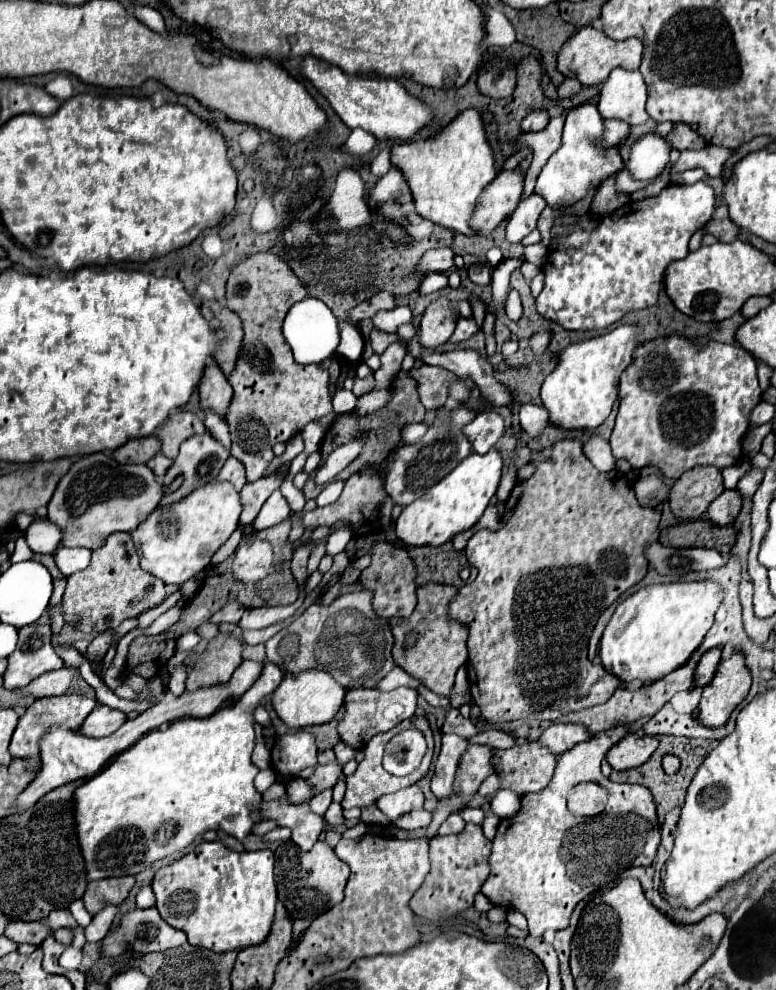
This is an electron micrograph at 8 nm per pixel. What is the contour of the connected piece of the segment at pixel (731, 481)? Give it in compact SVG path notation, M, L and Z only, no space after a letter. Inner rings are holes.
M742 460L742 464L734 464L734 466L730 466L730 468L724 468L722 470L722 476L724 476L724 486L730 490L730 488L736 488L736 484L738 484L738 480L742 478L742 476L746 476L748 472L750 472L750 462L748 460Z

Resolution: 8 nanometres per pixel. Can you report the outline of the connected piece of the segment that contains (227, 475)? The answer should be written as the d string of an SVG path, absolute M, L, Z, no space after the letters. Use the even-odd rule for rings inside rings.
M230 456L226 460L226 464L222 466L222 470L218 474L218 480L228 480L232 484L242 484L242 468L244 468L242 462L236 460L234 456Z

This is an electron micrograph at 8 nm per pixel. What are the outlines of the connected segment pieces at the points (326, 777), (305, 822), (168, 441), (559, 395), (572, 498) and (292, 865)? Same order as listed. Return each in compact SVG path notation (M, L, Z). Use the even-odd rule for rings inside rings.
M336 760L330 762L330 764L324 764L324 766L318 764L314 776L308 780L314 786L314 794L318 794L318 792L322 792L326 788L332 788L336 784L340 772L342 772L342 768L340 768L340 764Z
M284 796L282 800L276 800L276 802L262 802L260 812L262 812L264 818L272 818L280 826L288 826L292 830L292 840L302 850L310 850L312 844L322 834L324 818L312 814L308 810L308 804L306 802L294 806Z
M174 410L170 418L166 420L166 424L156 434L162 440L162 454L168 458L176 458L178 448L184 440L196 434L204 434L204 432L206 428L200 416L192 412L184 412L184 410Z
M620 324L618 328L584 340L570 344L560 350L556 368L546 376L542 384L542 402L550 412L550 422L562 428L598 428L618 398L620 376L626 366L632 362L634 350L642 344L638 336L642 334L642 324Z
M564 438L554 442L550 448L550 456L544 456L544 450L536 452L536 458L528 460L528 464L534 466L534 474L526 480L518 480L510 498L506 500L506 510L502 516L502 526L500 530L492 532L492 530L478 530L466 544L464 554L468 558L468 562L478 570L478 576L472 584L466 584L458 590L456 600L450 606L450 618L460 620L462 624L468 624L470 628L470 636L468 636L468 662L466 662L466 670L468 670L468 682L470 682L470 692L472 692L472 702L480 708L480 716L494 724L506 724L518 718L528 718L528 720L556 720L562 714L574 712L574 710L582 710L582 708L590 708L594 704L602 704L606 702L612 694L614 688L620 686L620 680L616 676L612 676L610 672L606 672L602 666L592 666L592 662L588 660L588 640L592 636L594 624L600 618L600 614L622 594L626 592L630 586L638 584L646 572L648 572L648 558L646 558L646 544L652 540L658 522L660 522L660 514L654 512L652 508L642 508L636 502L634 496L634 488L632 482L626 478L626 474L618 472L618 470L610 470L610 472L598 472L592 462L584 456L582 452L582 442L578 438Z
M286 840L276 848L278 898L292 918L314 918L338 904L344 898L348 874L350 868L322 840L318 840L310 852L302 852L292 840Z

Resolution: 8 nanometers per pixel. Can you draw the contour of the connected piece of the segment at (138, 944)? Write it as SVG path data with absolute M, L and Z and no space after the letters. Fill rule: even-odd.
M156 908L148 910L132 910L128 912L116 932L104 938L102 952L106 956L118 956L124 950L132 948L136 952L164 952L168 948L178 948L186 942L186 934L182 930L166 924Z

